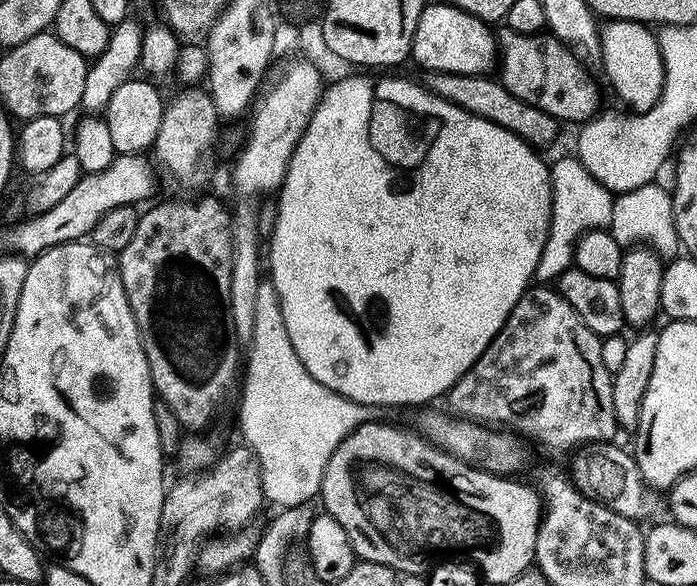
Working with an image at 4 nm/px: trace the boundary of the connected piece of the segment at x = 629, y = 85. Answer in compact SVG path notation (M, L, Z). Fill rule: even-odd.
M608 20L599 27L600 63L617 96L631 108L633 113L645 113L656 105L662 94L665 82L664 59L661 57L659 39L655 31L636 20Z

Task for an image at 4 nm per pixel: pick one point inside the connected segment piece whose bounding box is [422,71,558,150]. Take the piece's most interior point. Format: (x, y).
(485, 98)

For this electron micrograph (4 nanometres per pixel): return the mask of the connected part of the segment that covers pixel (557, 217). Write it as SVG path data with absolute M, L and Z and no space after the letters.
M570 155L552 162L549 167L551 178L552 224L548 228L548 239L542 250L542 257L536 267L535 279L548 284L559 279L565 269L573 265L576 243L590 231L609 227L614 202L613 193L593 178L582 166L579 157Z

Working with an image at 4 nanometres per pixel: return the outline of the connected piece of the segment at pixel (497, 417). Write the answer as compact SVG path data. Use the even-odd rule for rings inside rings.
M532 286L522 294L522 298L518 298L514 310L510 310L506 322L502 326L502 330L498 330L498 334L492 339L490 346L486 346L486 350L482 350L478 362L474 362L474 366L470 366L470 370L466 370L466 374L462 374L458 378L458 382L454 382L454 386L446 394L446 401L448 400L449 404L447 407L455 415L466 420L474 420L477 424L503 426L508 430L519 430L521 433L528 432L530 439L537 440L538 443L545 444L548 448L575 450L586 444L611 441L615 437L612 435L618 432L618 425L614 414L614 398L612 397L612 373L608 372L602 360L601 337L597 336L594 330L590 330L590 326L586 326L586 322L578 314L578 310L574 310L574 306L569 300L565 300L559 291L552 289L551 292L550 289L552 288L548 286Z

